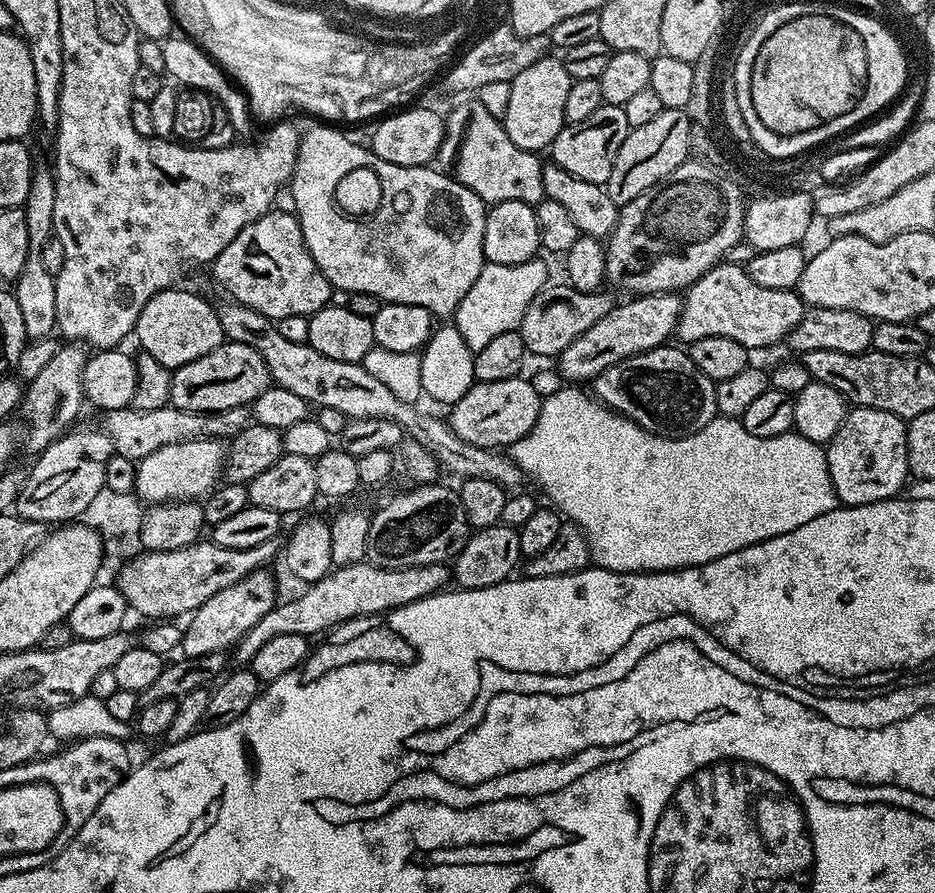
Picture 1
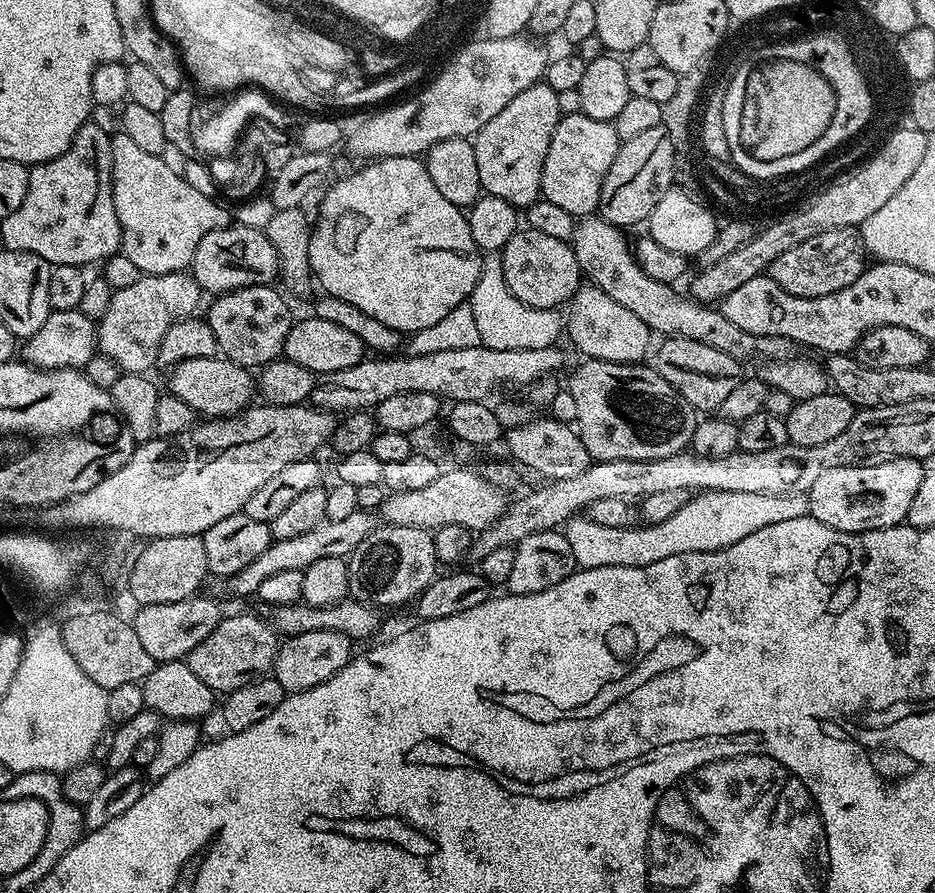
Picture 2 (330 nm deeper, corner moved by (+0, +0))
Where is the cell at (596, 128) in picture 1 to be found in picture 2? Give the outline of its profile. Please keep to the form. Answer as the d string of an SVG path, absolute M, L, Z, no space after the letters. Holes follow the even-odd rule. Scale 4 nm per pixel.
M582 111L561 115L542 166L540 191L543 199L554 202L554 206L566 210L566 214L574 218L591 217L600 207L602 182L606 182L610 166L614 166L621 143L611 120L590 118Z

